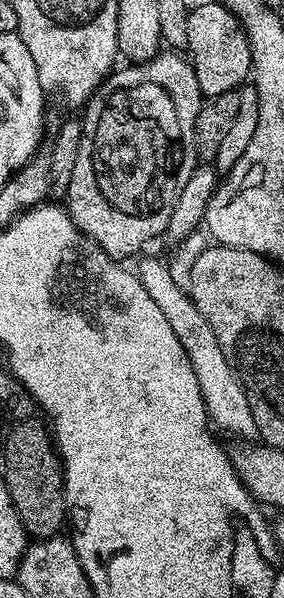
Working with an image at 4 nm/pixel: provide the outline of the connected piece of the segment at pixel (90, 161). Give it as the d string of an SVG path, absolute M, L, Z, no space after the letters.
M163 50L144 64L128 63L127 68L120 67L112 71L111 75L99 85L98 90L91 95L91 99L85 105L87 113L81 116L83 133L81 134L81 150L77 150L77 162L73 166L73 182L69 182L69 190L65 197L65 207L71 215L71 221L83 231L84 236L95 241L95 245L105 254L109 254L112 260L126 261L126 256L134 252L142 253L147 243L155 235L166 233L169 226L169 218L173 218L173 210L177 210L177 198L181 198L181 190L185 190L185 182L193 175L197 167L200 145L197 143L195 127L197 126L197 114L205 103L205 97L197 84L197 74L193 70L190 59L186 55L175 50Z

